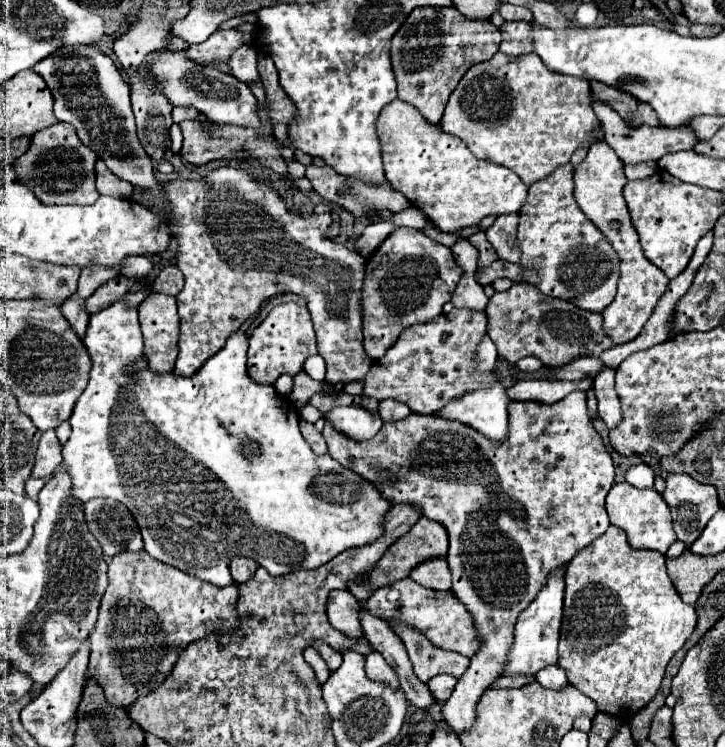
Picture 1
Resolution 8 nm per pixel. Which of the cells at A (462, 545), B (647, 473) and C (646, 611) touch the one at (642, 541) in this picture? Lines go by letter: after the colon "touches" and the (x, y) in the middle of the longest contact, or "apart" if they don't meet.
A: touches (605, 505)
B: touches (637, 487)
C: touches (635, 547)

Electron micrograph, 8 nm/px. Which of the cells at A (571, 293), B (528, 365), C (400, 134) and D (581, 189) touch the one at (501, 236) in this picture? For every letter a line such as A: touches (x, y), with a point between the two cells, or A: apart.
A: touches (516, 238)
B: apart
C: touches (507, 213)
D: apart

